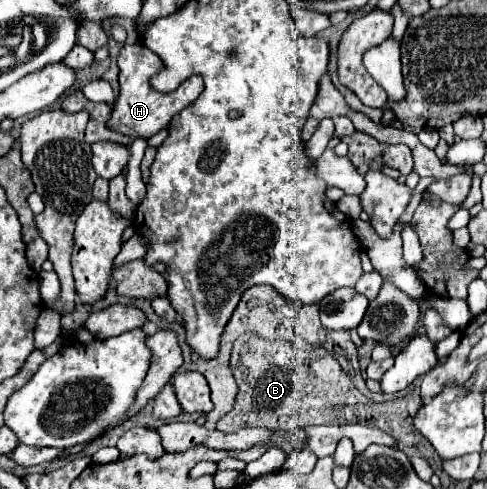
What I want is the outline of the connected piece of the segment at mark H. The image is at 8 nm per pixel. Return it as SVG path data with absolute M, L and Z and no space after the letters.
M144 43L126 45L118 55L118 67L120 67L120 95L116 99L112 119L108 125L120 133L132 135L132 137L152 137L160 129L168 127L172 117L194 103L198 95L202 93L202 77L192 75L188 77L176 91L172 93L160 93L150 85L152 75L156 75L162 69L162 59L158 59Z

